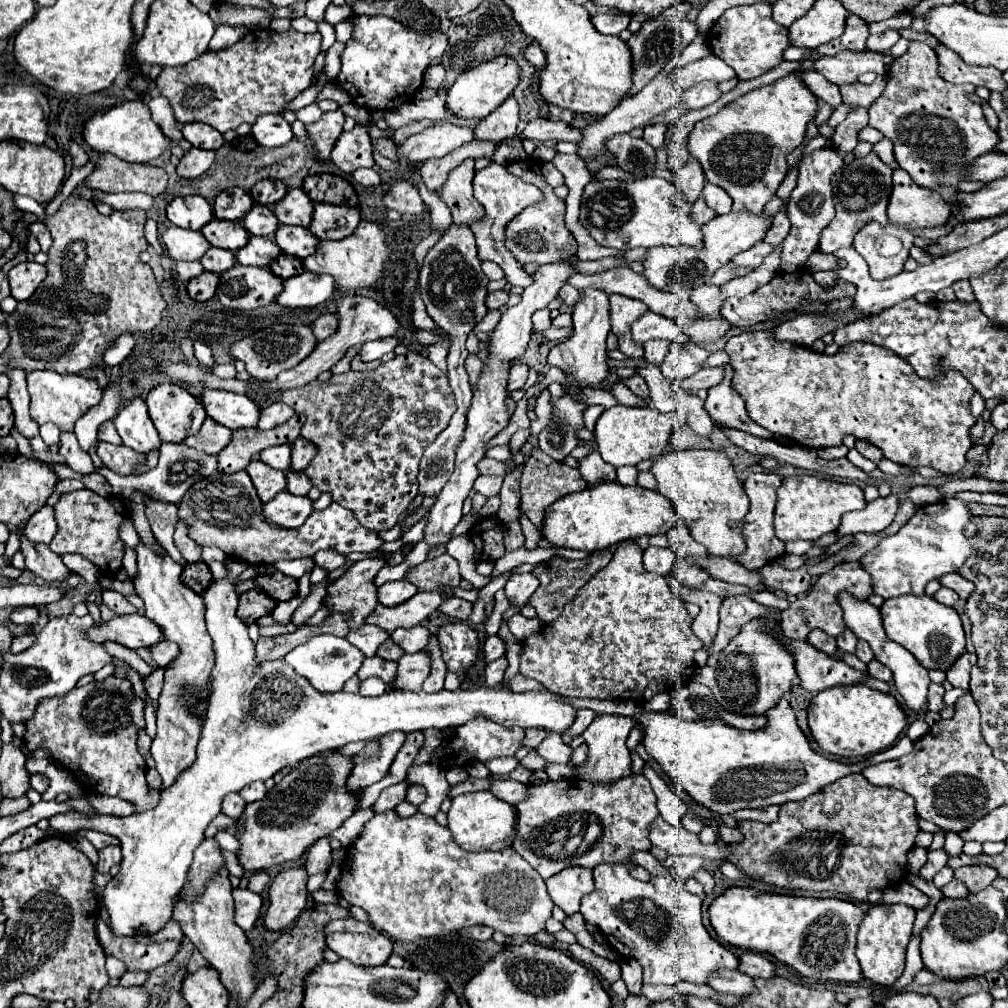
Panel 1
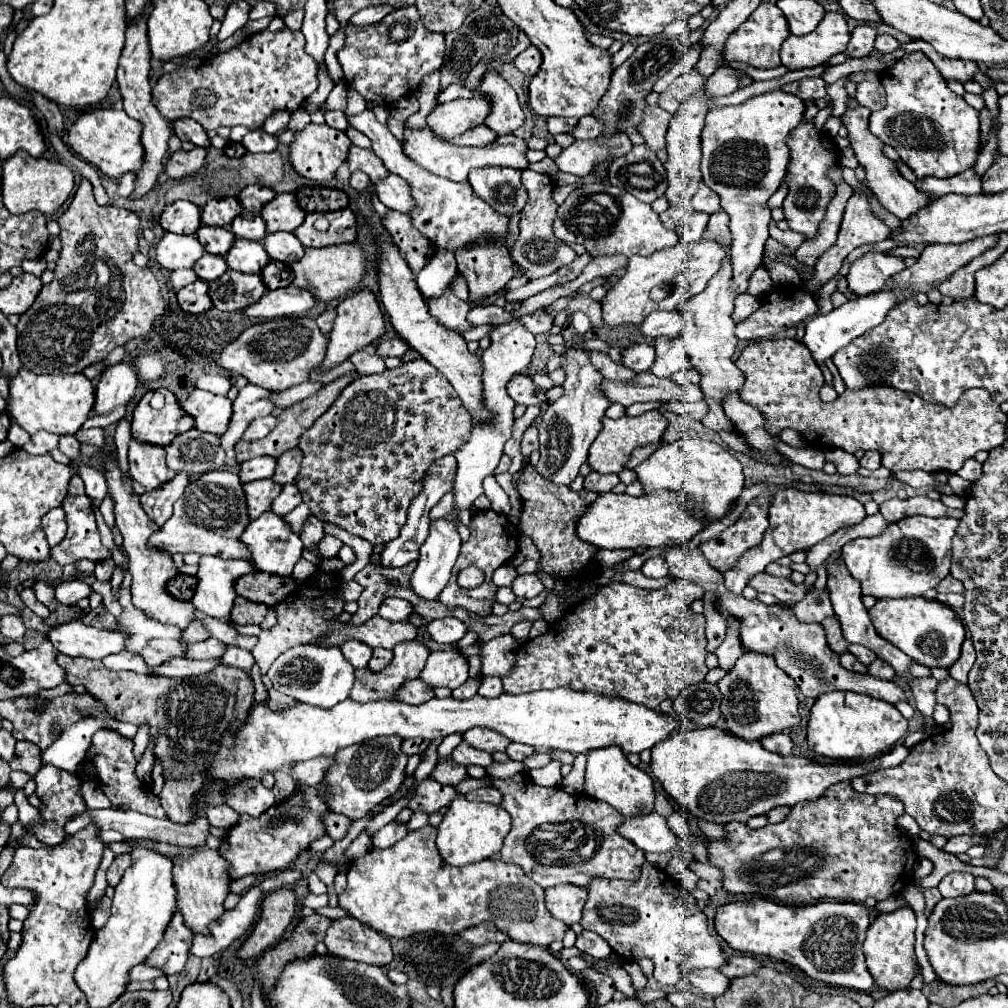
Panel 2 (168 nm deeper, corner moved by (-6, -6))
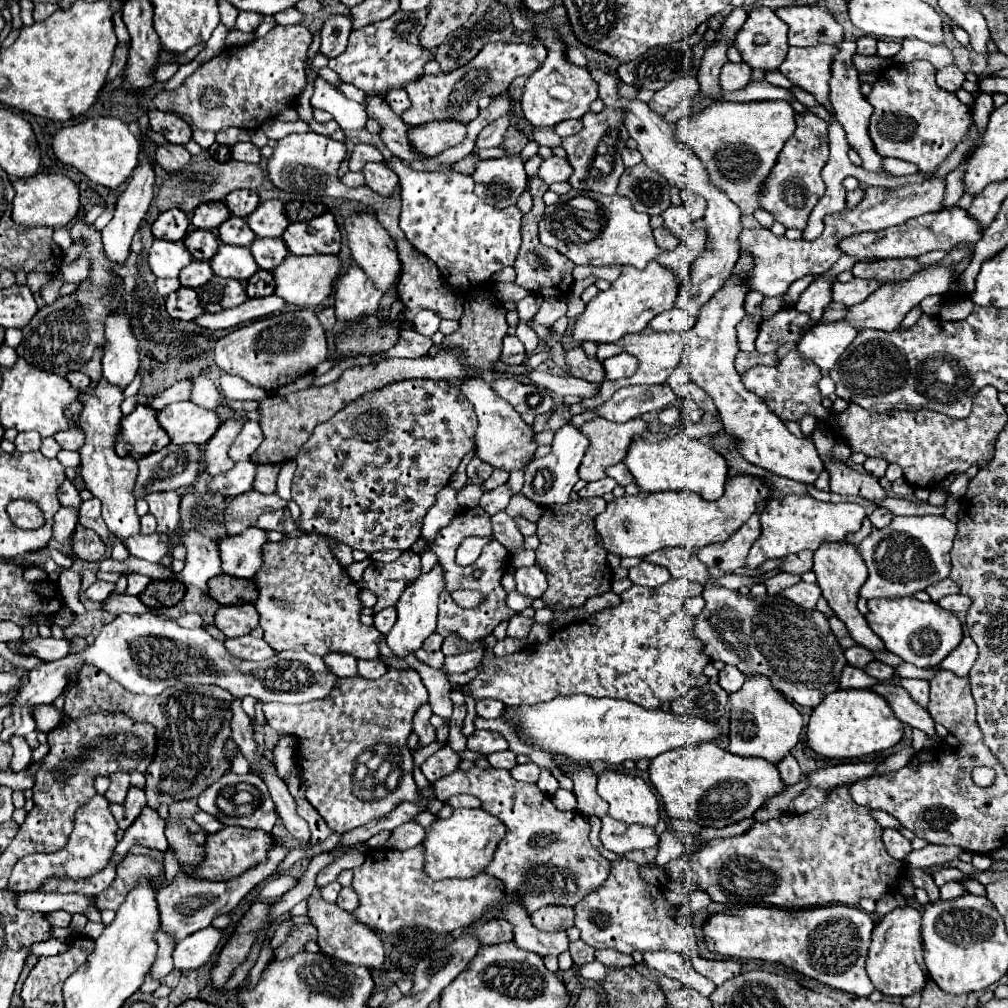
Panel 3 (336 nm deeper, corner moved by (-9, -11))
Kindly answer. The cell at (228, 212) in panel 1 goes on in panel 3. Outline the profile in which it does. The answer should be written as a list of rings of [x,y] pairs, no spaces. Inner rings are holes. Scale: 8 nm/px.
[[[203,203],[201,207],[195,209],[195,213],[191,217],[191,223],[197,229],[215,231],[219,227],[219,223],[223,223],[229,217],[231,217],[231,213],[227,211],[225,203]]]

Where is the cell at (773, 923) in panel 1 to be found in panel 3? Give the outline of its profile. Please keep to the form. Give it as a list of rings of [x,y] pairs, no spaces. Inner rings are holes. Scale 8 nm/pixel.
[[[825,905],[803,909],[773,906],[739,907],[711,915],[705,923],[705,941],[713,953],[733,959],[761,959],[783,963],[811,979],[855,997],[869,997],[875,987],[865,971],[873,919],[859,907]]]

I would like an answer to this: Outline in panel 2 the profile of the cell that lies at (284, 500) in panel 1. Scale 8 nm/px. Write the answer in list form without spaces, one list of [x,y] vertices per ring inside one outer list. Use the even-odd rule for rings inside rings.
[[[264,512],[260,518],[252,520],[242,532],[240,542],[246,544],[246,548],[250,550],[250,562],[256,570],[278,576],[292,576],[292,568],[300,560],[304,550],[302,540],[288,528],[288,524],[282,518],[276,518],[276,514],[272,512]]]

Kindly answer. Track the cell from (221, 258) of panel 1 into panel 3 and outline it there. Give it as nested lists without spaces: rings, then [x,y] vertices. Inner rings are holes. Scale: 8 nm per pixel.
[[[193,261],[189,267],[185,267],[179,275],[183,287],[201,287],[203,283],[207,283],[209,279],[213,279],[215,273],[211,271],[209,261]]]

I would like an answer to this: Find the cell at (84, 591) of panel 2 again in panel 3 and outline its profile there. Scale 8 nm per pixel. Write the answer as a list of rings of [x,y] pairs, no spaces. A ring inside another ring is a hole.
[[[95,581],[95,583],[85,591],[85,595],[87,595],[87,599],[91,599],[91,601],[99,601],[99,603],[103,603],[103,601],[107,599],[107,595],[109,595],[113,589],[115,589],[115,583]]]

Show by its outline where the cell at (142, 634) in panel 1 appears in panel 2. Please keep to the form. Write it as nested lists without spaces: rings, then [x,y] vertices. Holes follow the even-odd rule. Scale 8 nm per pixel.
[[[76,620],[50,628],[46,638],[52,642],[54,650],[66,656],[104,658],[124,650],[124,634],[116,630],[96,630]]]

